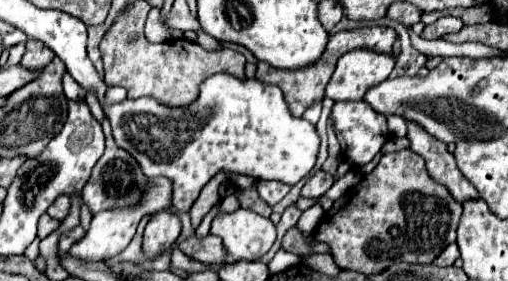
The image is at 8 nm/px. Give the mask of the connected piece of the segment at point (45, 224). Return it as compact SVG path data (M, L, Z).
M45 213L45 215L39 219L37 237L39 237L39 239L45 239L45 237L47 237L49 233L53 233L57 227L59 227L59 221L51 219L51 217Z

